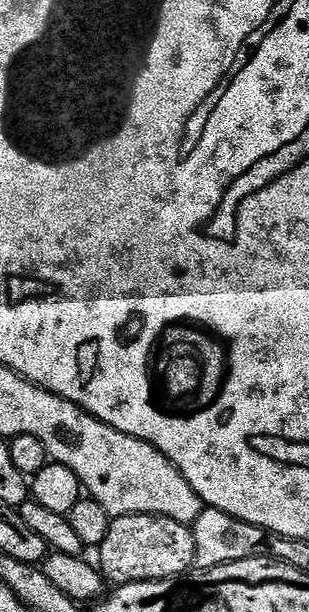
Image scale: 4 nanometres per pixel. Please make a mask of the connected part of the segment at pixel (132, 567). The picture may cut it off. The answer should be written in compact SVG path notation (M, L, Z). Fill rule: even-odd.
M122 514L113 517L110 532L98 548L98 569L109 583L153 582L187 575L196 565L191 525L158 514Z

